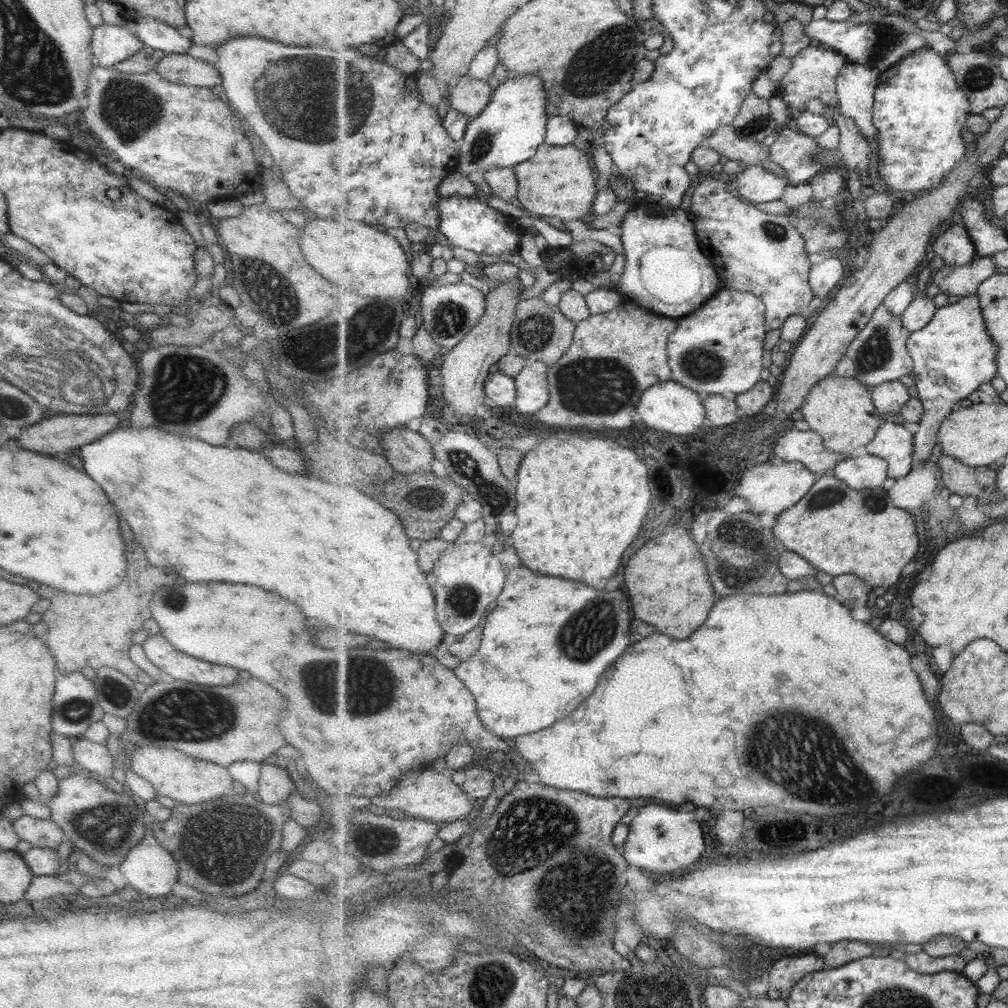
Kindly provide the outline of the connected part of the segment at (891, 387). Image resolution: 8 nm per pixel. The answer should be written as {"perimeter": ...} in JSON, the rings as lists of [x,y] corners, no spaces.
{"perimeter":[[[899,380],[878,384],[872,387],[870,393],[884,422],[891,420],[892,414],[901,413],[902,408],[912,399],[907,386],[904,386]]]}

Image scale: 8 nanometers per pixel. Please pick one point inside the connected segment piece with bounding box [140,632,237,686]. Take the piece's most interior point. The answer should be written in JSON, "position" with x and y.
{"position":[158,651]}

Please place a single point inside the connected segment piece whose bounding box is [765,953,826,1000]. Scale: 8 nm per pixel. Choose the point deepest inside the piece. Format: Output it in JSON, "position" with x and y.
{"position":[785,973]}

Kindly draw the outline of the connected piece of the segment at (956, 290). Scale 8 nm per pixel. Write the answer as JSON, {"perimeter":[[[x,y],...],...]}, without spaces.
{"perimeter":[[[977,256],[973,263],[963,267],[945,264],[935,273],[931,282],[939,288],[941,294],[966,298],[978,295],[981,284],[1000,271],[991,257]]]}

